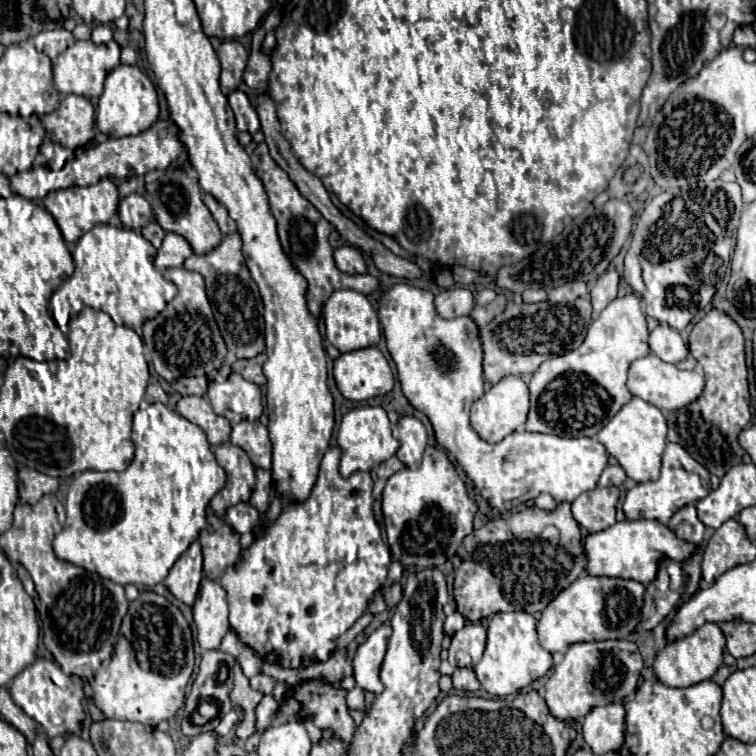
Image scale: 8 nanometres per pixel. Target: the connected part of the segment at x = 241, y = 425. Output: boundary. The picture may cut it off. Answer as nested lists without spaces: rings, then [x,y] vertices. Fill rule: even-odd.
[[[242,420],[232,426],[230,440],[232,444],[244,448],[254,466],[272,468],[272,442],[268,438],[266,426],[262,426],[260,422]]]

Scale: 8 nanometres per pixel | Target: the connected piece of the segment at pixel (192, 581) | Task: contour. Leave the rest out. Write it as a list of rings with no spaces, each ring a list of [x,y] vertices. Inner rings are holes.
[[[192,542],[190,548],[176,560],[174,568],[164,580],[164,586],[184,604],[192,606],[196,592],[202,580],[202,548],[198,542]]]

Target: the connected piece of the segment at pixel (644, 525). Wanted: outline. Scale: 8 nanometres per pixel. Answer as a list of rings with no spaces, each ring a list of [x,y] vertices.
[[[624,520],[616,522],[614,526],[594,532],[586,536],[584,550],[588,556],[586,572],[592,576],[614,576],[614,578],[632,578],[636,582],[642,582],[648,586],[656,580],[658,574],[658,562],[662,558],[670,558],[676,562],[688,560],[692,554],[696,554],[696,544],[688,544],[686,540],[680,540],[672,528],[666,524],[660,524],[658,520]]]

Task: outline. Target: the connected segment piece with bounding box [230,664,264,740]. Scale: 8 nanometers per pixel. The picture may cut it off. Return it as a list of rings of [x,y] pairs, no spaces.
[[[238,664],[234,668],[234,690],[230,694],[232,702],[244,708],[244,722],[238,724],[236,734],[240,740],[246,740],[246,734],[255,732],[255,708],[258,702],[263,698],[264,694],[254,690],[248,682],[248,678],[243,674],[242,669]]]

